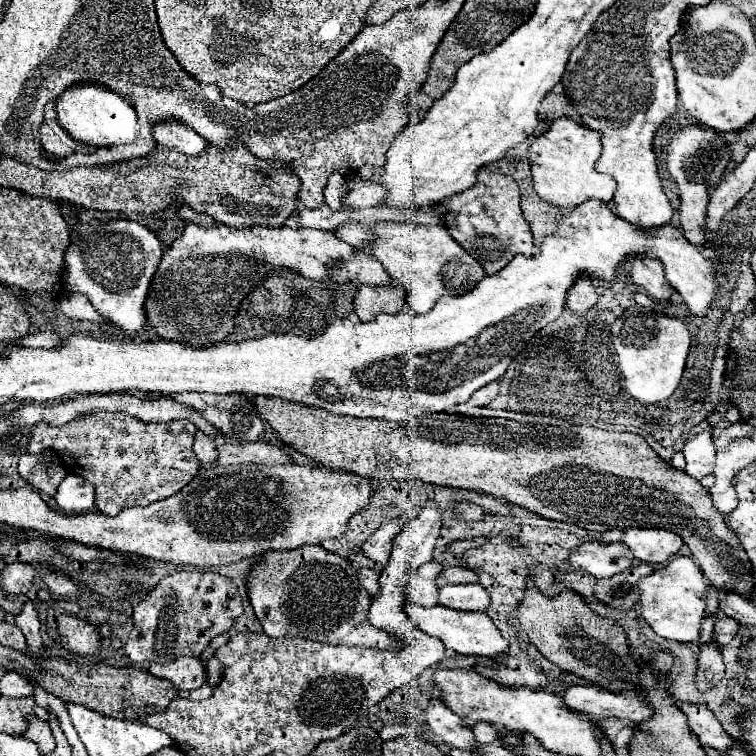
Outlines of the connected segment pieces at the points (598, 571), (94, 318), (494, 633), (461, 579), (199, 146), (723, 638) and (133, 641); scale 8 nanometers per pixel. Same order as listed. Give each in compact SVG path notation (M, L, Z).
M593 540L593 542L581 544L575 550L575 554L571 554L571 566L575 570L581 568L595 578L605 578L605 576L623 572L633 562L635 562L635 558L625 548L623 542L601 544L597 540Z
M67 294L67 298L61 298L61 310L71 320L91 320L91 322L107 324L107 320L103 320L97 314L97 310L91 306L91 302L79 294Z
M407 604L407 616L429 636L439 638L447 648L467 654L467 656L499 656L509 650L507 640L501 636L499 628L495 622L485 614L485 612L459 612L451 610L445 606L433 606L433 608L423 608L417 604Z
M445 568L435 580L439 588L447 584L469 584L469 582L479 582L477 572L471 568Z
M175 122L157 124L153 136L155 136L157 144L161 144L169 150L183 152L187 156L201 156L207 148L207 142L203 138L199 138L197 132L191 132L191 128L187 128L185 124L175 124Z
M719 618L717 622L715 622L715 642L719 644L719 646L727 646L733 638L735 638L735 634L737 634L737 630L739 630L739 622L737 620L731 620L731 618Z
M181 570L175 572L167 578L163 578L153 590L145 592L139 602L133 606L133 630L129 634L127 640L127 658L131 662L171 662L175 656L179 654L203 654L203 650L209 646L209 642L221 634L221 632L229 632L233 628L233 622L237 616L243 614L243 602L241 602L241 594L237 584L227 578L221 576L217 572L201 572L201 570Z

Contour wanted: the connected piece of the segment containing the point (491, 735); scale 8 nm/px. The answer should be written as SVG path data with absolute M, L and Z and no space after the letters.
M479 722L472 730L479 744L490 744L498 738L497 731L491 723Z

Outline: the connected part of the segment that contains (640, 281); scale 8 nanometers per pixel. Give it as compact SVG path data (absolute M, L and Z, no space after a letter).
M635 256L629 260L631 264L631 278L637 286L645 288L647 294L655 300L669 300L671 294L675 292L671 284L665 280L665 268L659 260L655 258L643 258Z

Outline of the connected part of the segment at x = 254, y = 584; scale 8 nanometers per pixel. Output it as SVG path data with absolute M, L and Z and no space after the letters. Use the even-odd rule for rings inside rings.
M303 546L297 550L271 550L249 574L249 600L253 604L255 616L259 618L263 632L267 636L297 636L305 640L315 640L323 644L351 644L363 648L379 650L399 650L403 644L387 630L373 626L367 618L373 598L363 586L359 586L357 568L323 546Z

